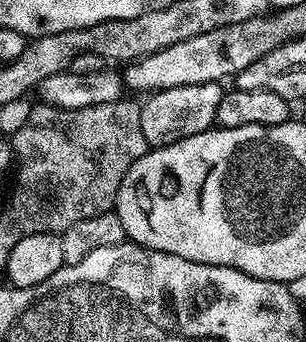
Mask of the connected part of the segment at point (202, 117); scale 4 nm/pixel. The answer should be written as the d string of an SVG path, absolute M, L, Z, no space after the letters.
M222 82L184 84L167 90L156 90L141 103L140 129L144 131L147 147L176 144L188 136L211 129L216 123L216 108L224 93Z

